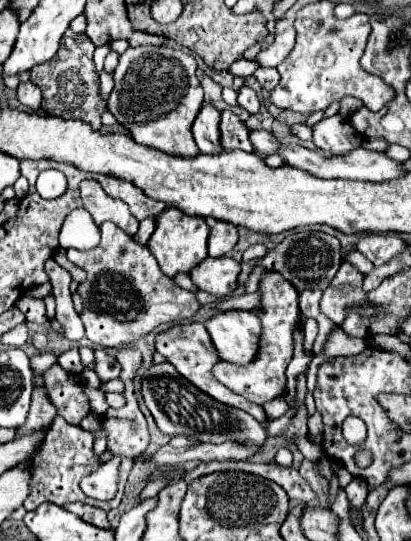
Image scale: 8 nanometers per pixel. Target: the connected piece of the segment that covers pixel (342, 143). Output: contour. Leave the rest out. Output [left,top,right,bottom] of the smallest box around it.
[313,114,363,156]

